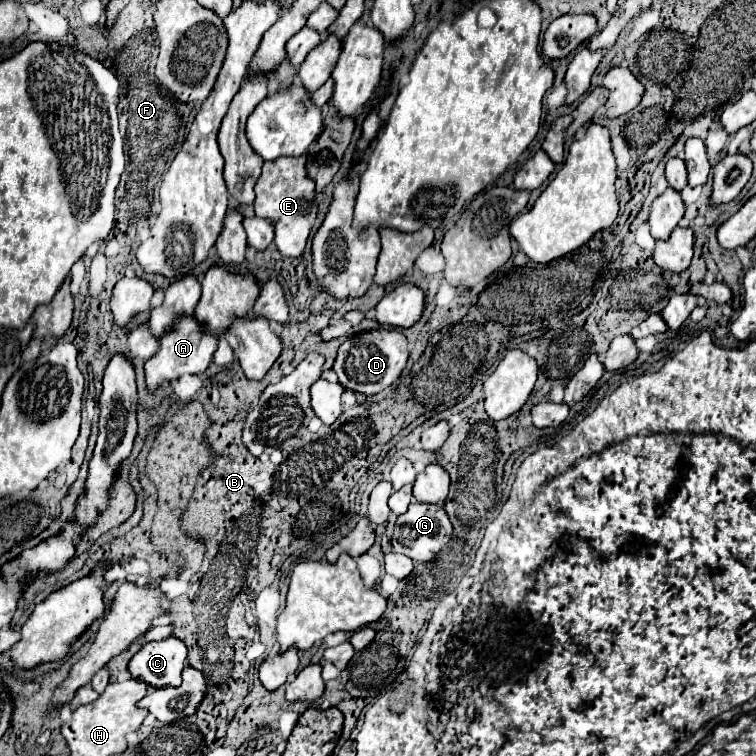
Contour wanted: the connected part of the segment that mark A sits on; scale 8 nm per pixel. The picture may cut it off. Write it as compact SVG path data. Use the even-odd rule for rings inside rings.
M177 316L171 328L165 330L165 334L161 336L159 350L149 360L145 360L145 376L149 390L153 392L155 388L169 384L171 380L181 378L183 374L205 372L213 360L217 344L219 336L213 336L213 332L205 332L205 328L201 328L201 324L197 324L193 316Z

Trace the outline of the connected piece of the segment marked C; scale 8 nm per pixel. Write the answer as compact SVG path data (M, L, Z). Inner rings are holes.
M171 636L159 642L147 642L129 660L129 672L135 680L141 680L153 688L179 686L185 658L187 646L179 638Z

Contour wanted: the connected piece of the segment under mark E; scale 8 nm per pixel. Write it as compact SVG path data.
M305 154L297 158L277 158L263 164L263 172L255 184L255 214L269 218L275 226L275 244L285 258L301 258L317 218L315 184L305 172Z

